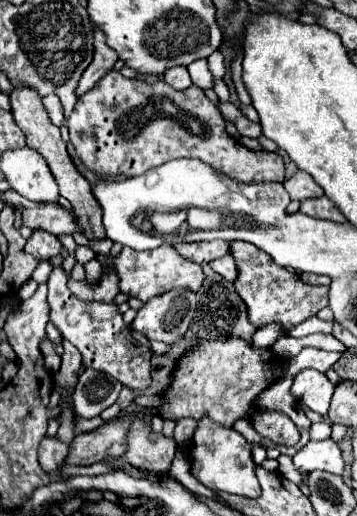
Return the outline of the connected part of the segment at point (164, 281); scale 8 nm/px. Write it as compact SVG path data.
M168 242L154 248L154 250L146 250L146 252L136 252L132 248L122 248L118 256L116 256L116 262L114 262L114 270L120 278L120 282L118 282L120 292L124 292L126 296L134 296L142 302L148 302L152 296L164 294L172 288L190 288L190 290L196 292L200 288L200 282L204 280L202 266L196 264L196 262L186 260L184 256L180 256L176 252L176 248Z

